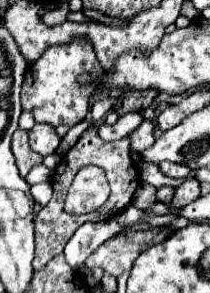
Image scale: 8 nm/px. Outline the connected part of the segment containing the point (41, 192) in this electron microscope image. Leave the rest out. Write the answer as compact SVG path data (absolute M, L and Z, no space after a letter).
M37 183L31 185L31 195L39 205L47 205L51 199L51 183Z

